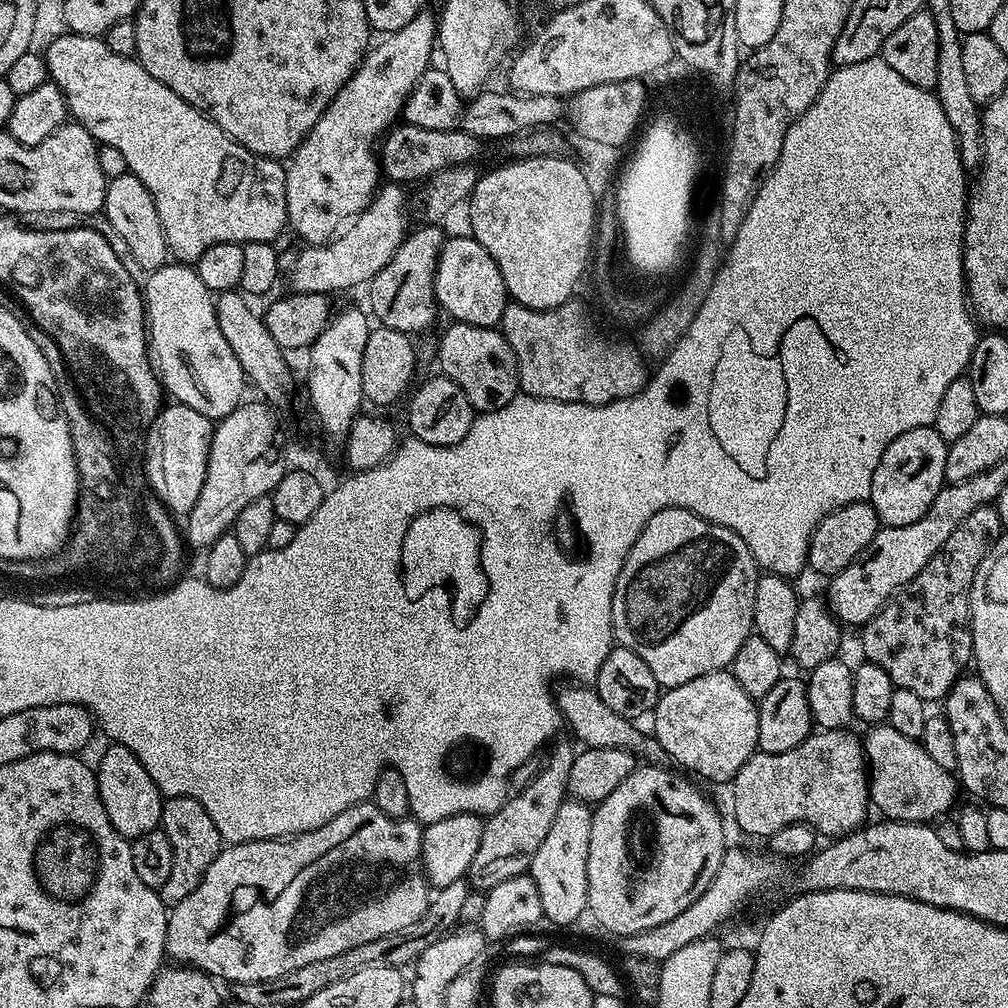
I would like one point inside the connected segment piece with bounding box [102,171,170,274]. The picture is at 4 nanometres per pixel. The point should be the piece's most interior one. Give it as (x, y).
(128, 207)

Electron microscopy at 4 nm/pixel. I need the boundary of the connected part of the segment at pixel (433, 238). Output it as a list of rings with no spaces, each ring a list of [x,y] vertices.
[[[428,222],[416,227],[405,235],[394,258],[390,258],[390,262],[386,262],[386,266],[382,266],[382,270],[378,270],[378,274],[374,274],[374,278],[366,285],[367,307],[375,319],[376,316],[380,319],[377,320],[379,327],[409,334],[426,331],[436,320],[438,305],[434,278],[440,248],[446,239],[446,232],[435,223]]]

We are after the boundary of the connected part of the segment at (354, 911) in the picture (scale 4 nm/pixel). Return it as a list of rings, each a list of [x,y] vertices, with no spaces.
[[[351,804],[342,814],[330,818],[322,826],[304,832],[300,836],[290,836],[278,840],[251,840],[245,844],[229,844],[221,847],[220,853],[210,862],[202,882],[198,882],[198,890],[182,898],[182,902],[171,905],[168,913],[168,933],[166,934],[166,952],[172,956],[177,965],[197,968],[208,973],[217,981],[232,980],[233,985],[253,984],[259,980],[279,981],[290,970],[299,970],[310,962],[319,962],[322,958],[330,958],[334,954],[342,954],[342,950],[350,950],[354,946],[362,946],[362,942],[374,942],[374,938],[382,938],[382,934],[394,934],[394,930],[402,930],[410,926],[410,922],[418,922],[428,909],[430,884],[426,879],[420,862],[420,847],[424,830],[421,821],[408,816],[387,816],[378,810],[375,804]]]

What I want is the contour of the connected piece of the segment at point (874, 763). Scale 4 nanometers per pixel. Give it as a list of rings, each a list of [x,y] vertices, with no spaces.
[[[885,722],[867,729],[868,737],[863,737],[864,754],[867,767],[870,769],[868,777],[868,794],[871,803],[881,812],[881,817],[890,820],[903,820],[905,824],[917,822],[932,822],[943,817],[952,808],[956,800],[956,788],[958,792],[958,780],[951,771],[943,769],[934,762],[923,748],[920,740],[911,740],[898,730],[894,730],[891,724]]]

